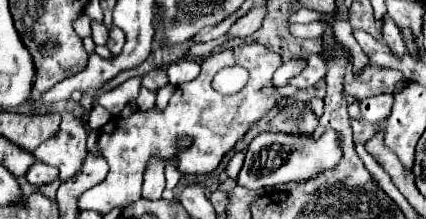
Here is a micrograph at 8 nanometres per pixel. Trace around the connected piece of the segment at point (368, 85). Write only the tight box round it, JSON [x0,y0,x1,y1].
[345,64,401,100]

